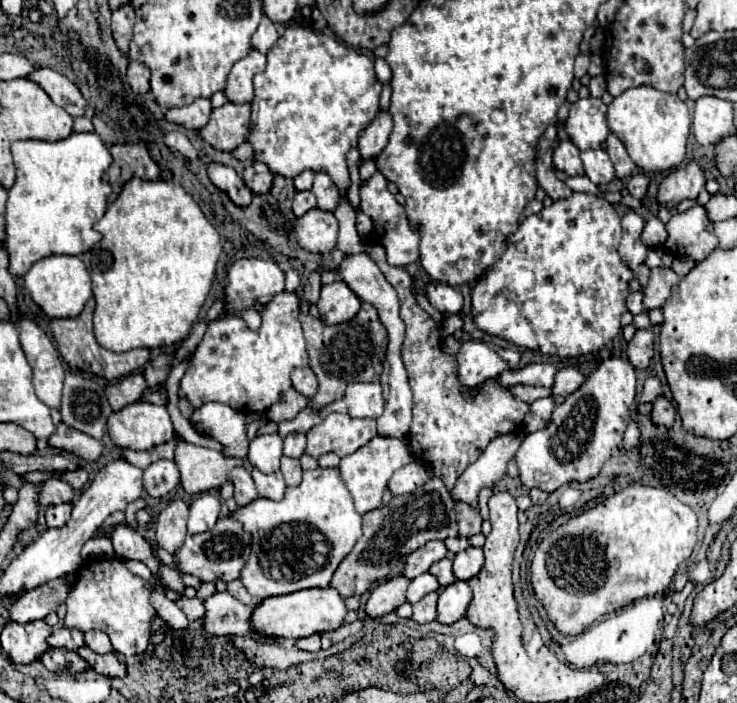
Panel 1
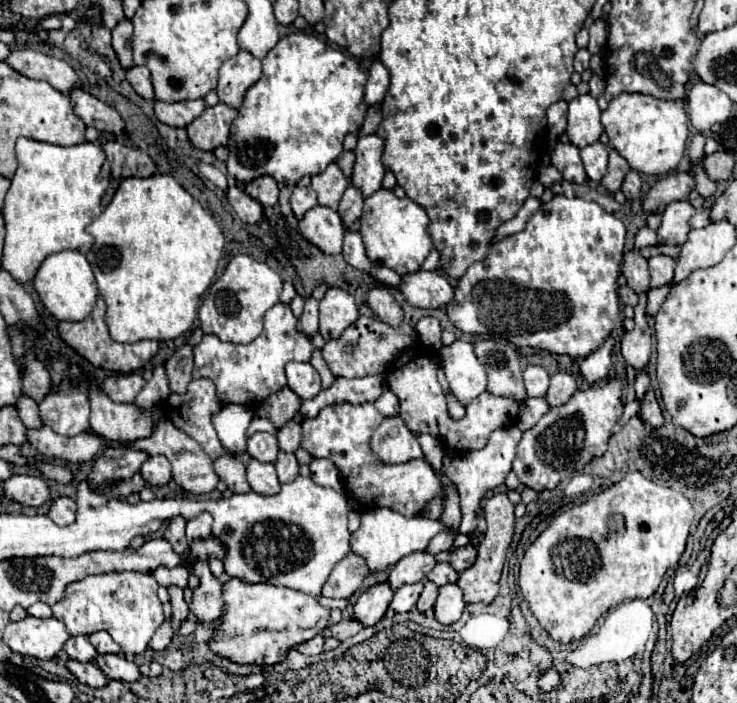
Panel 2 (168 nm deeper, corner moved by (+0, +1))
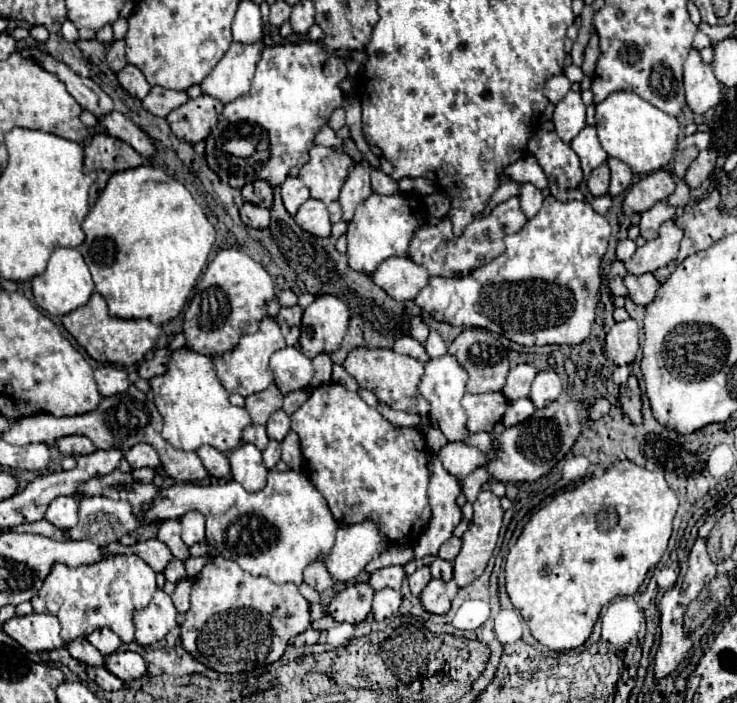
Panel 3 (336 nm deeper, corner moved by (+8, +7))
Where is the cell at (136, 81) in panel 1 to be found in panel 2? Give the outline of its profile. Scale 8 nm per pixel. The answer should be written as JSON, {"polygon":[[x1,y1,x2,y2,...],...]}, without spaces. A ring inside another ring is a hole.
{"polygon":[[131,67,127,69,127,81,143,99,153,99,153,85,147,67]]}

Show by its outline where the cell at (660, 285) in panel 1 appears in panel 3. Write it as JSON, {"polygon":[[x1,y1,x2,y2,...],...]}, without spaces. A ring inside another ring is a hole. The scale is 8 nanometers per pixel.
{"polygon":[[667,221,659,227,659,235,653,241,647,241,643,247,637,247,631,259,625,261,625,267,633,275,653,273,659,267,669,265,679,251,679,241,683,233,675,227,675,221]]}

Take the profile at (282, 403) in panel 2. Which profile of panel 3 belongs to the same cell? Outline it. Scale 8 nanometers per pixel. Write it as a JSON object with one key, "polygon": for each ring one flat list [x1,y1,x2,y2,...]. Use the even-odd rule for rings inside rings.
{"polygon":[[271,383,265,391,249,395,245,399,245,409,249,411,253,423,257,425,265,425,269,415,281,409,281,405,283,405,283,393,275,387,275,383]]}

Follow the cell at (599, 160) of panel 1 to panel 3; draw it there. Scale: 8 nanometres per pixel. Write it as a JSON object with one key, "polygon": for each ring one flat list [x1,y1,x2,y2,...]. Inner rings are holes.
{"polygon":[[587,125,587,127,571,141,571,147,573,147,573,151,579,155,585,175,589,175,593,169,597,169,597,167,599,167,601,163,605,163,605,159,607,159,607,153,603,151,603,147,601,147,601,143,599,143,597,131,595,131,595,127,591,127,591,125]]}

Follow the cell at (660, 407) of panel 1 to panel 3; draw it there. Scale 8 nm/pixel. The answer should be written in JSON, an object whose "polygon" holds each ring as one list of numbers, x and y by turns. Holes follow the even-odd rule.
{"polygon":[[629,375,625,389,619,395,619,405,623,409,623,413,633,421,633,423,641,423,641,393,639,393,639,383,635,379,635,375]]}

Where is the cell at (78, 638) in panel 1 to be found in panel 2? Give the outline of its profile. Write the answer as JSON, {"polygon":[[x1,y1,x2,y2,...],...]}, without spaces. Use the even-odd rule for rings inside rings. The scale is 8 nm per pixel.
{"polygon":[[77,635,77,637,69,637,63,645,65,653,71,657,71,659,77,659,77,661,93,661,97,657,95,653,95,647,87,641,85,635]]}

